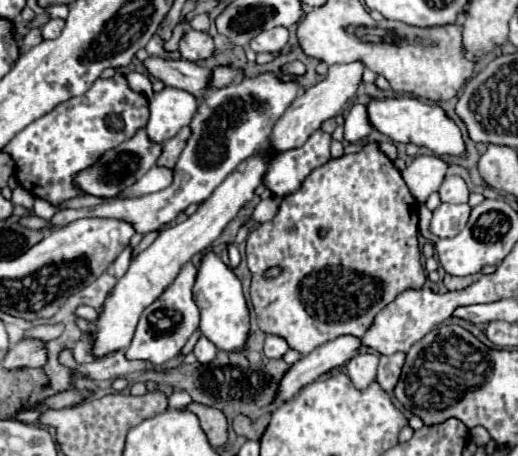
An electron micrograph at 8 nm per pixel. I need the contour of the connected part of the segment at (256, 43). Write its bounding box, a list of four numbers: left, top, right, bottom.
[251,29,289,53]

